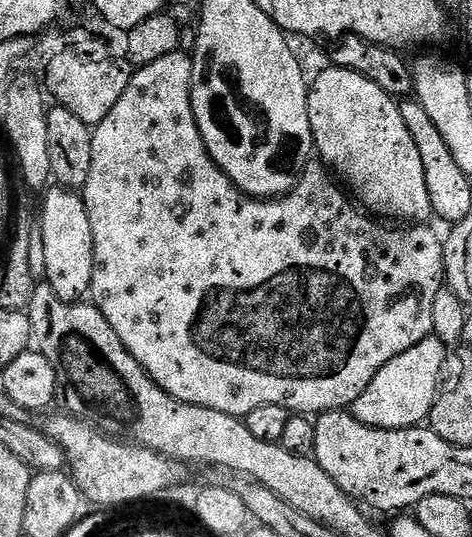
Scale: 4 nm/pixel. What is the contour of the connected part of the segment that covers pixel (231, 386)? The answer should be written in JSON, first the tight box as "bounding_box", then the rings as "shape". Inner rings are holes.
{"bounding_box":[84,51,445,419],"shape":[[[181,51],[141,66],[131,76],[124,95],[120,95],[120,103],[112,107],[108,119],[93,126],[92,172],[88,174],[84,190],[94,244],[94,274],[89,300],[104,315],[104,319],[112,323],[112,331],[120,335],[120,343],[128,347],[132,359],[144,367],[146,374],[173,401],[208,407],[239,419],[256,411],[256,407],[264,407],[264,403],[276,403],[276,407],[284,407],[294,415],[349,410],[356,399],[368,391],[368,383],[376,379],[376,371],[380,371],[384,363],[396,359],[396,355],[404,355],[408,347],[416,347],[416,343],[433,334],[432,307],[436,291],[440,291],[445,282],[443,238],[437,237],[432,230],[426,229],[430,227],[422,223],[413,227],[394,227],[398,229],[389,229],[386,226],[389,224],[379,223],[347,196],[331,170],[321,163],[307,165],[296,187],[283,197],[259,199],[241,193],[211,159],[198,130],[190,102],[190,73],[193,69],[191,54]]]}

